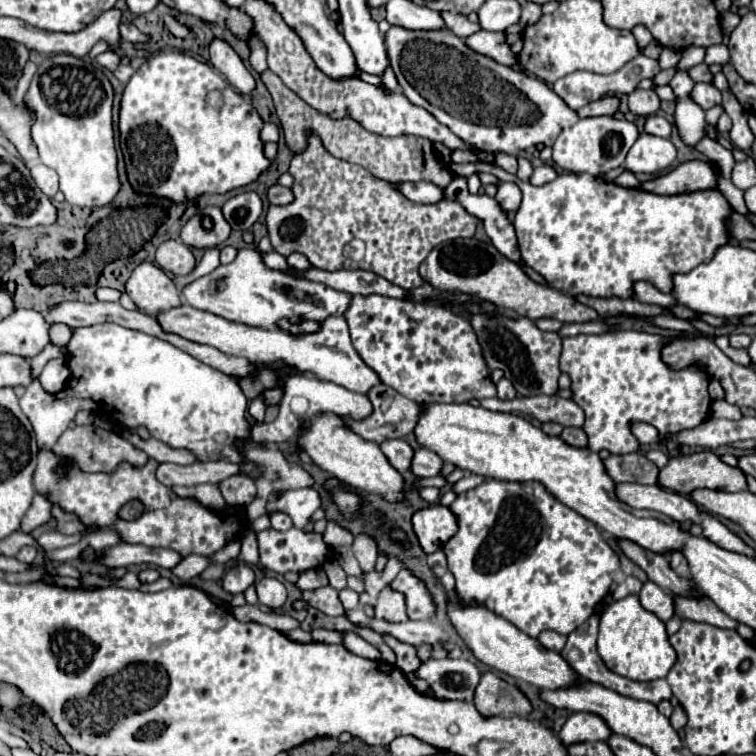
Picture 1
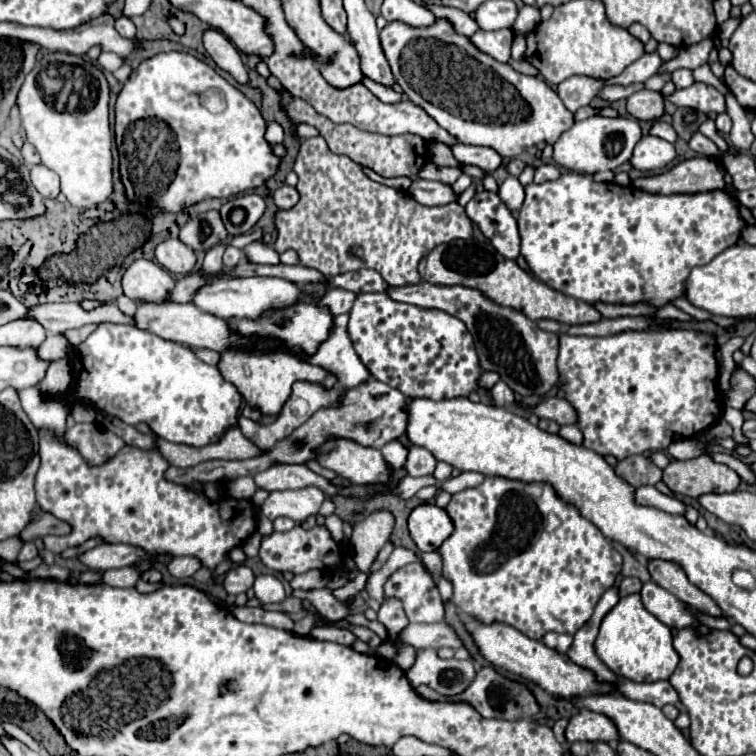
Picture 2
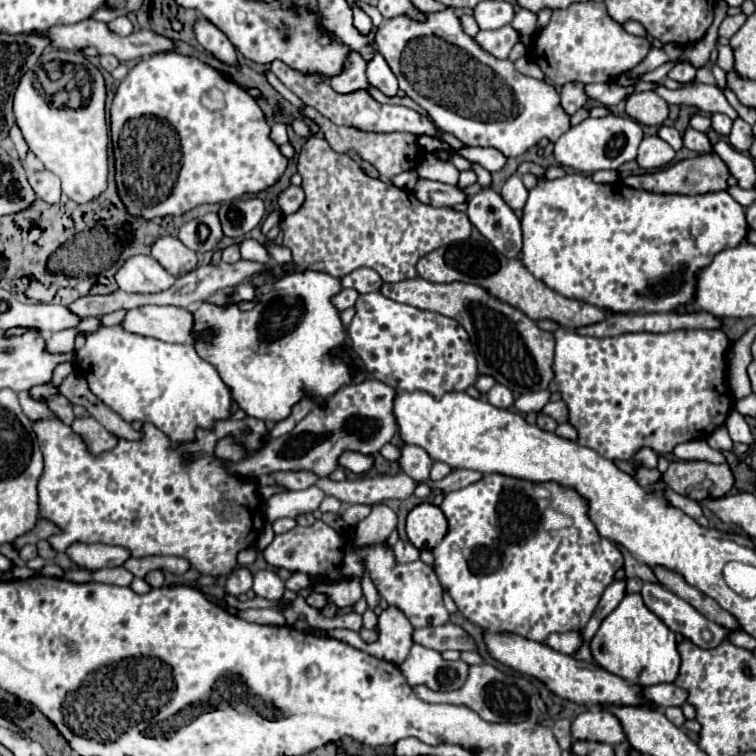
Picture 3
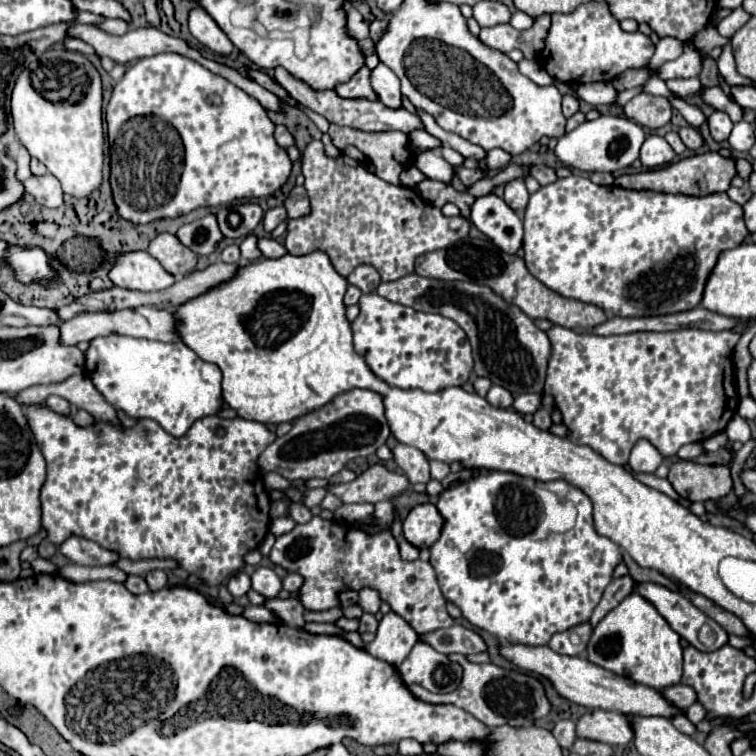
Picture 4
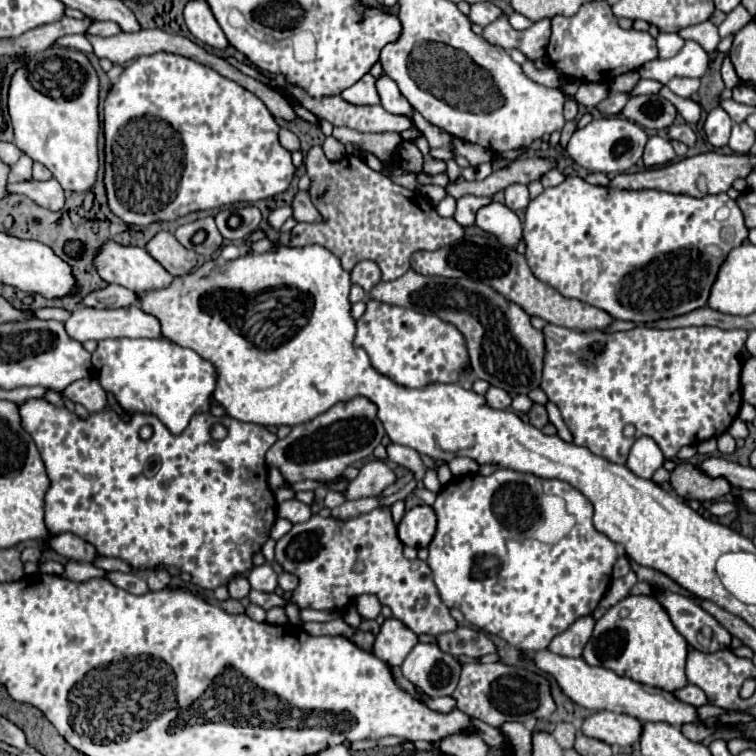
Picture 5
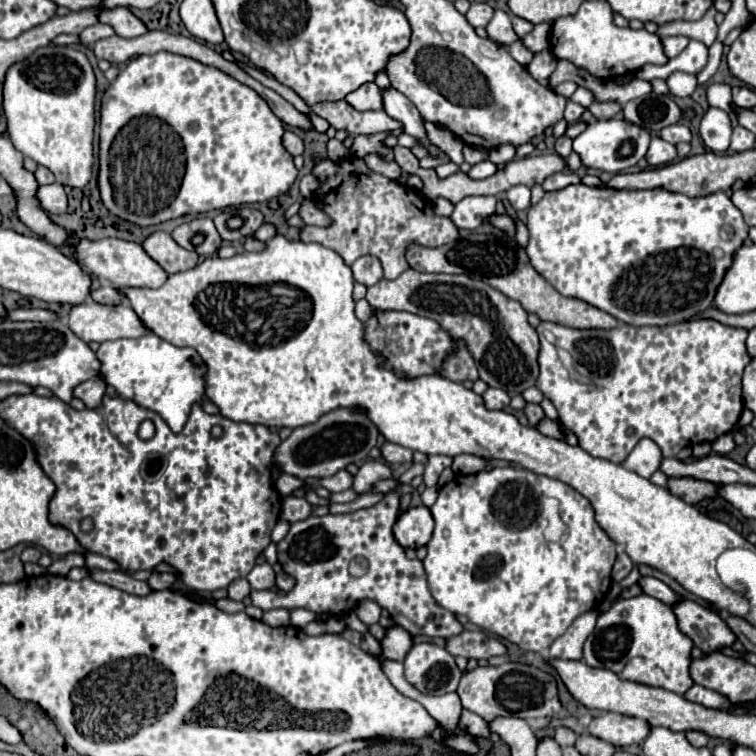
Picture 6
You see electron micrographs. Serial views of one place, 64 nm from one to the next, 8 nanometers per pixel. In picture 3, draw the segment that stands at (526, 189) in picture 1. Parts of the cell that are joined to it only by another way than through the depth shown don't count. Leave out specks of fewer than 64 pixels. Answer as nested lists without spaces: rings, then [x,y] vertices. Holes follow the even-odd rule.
[[[584,174],[542,180],[530,190],[522,214],[522,262],[554,292],[588,302],[612,314],[674,312],[694,304],[698,272],[726,248],[736,248],[748,236],[744,208],[728,192],[700,196],[654,194],[624,188],[624,184],[596,184]]]

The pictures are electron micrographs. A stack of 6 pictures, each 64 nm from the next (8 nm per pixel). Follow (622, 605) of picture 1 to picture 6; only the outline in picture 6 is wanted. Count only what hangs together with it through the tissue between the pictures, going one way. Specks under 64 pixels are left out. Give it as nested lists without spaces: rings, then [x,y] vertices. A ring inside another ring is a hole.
[[[640,594],[636,598],[616,600],[608,612],[600,614],[594,632],[590,634],[590,638],[584,644],[584,662],[592,668],[608,668],[608,670],[616,672],[616,676],[620,676],[622,680],[664,688],[664,690],[670,690],[676,694],[686,694],[688,688],[694,686],[694,680],[690,676],[692,648],[694,648],[694,642],[690,636],[686,636],[678,628],[674,610],[668,604],[656,600],[648,594]]]

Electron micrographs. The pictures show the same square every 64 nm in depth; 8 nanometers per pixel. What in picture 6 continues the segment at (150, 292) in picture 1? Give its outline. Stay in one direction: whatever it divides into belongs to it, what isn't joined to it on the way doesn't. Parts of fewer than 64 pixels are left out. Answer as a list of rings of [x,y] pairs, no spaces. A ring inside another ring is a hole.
[[[82,238],[74,244],[76,260],[100,280],[112,282],[116,288],[130,288],[130,286],[144,286],[144,288],[160,288],[168,274],[160,264],[156,264],[140,244],[120,240],[120,238],[104,238],[104,240],[88,240]]]

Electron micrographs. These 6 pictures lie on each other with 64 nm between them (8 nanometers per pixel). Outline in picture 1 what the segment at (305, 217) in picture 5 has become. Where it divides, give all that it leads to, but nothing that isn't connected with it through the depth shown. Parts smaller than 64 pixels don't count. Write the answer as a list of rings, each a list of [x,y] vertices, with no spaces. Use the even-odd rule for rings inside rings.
[[[272,186],[268,190],[268,200],[270,204],[276,204],[276,206],[286,206],[286,204],[292,204],[294,202],[294,194],[290,188],[284,188],[284,186]]]

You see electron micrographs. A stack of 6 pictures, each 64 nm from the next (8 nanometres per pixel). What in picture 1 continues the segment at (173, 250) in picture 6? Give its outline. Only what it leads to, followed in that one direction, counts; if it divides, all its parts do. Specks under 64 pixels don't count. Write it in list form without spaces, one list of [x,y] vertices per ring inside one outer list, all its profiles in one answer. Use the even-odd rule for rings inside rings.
[[[180,240],[162,242],[156,250],[156,262],[162,270],[172,272],[174,276],[188,276],[196,266],[194,254]]]

